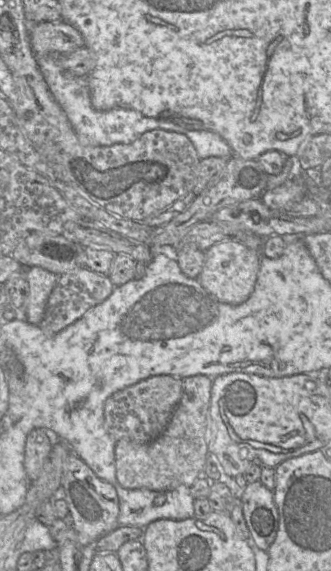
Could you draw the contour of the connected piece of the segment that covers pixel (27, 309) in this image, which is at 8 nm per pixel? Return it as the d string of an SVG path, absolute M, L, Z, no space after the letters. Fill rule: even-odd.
M39 266L26 268L23 276L28 283L28 294L17 318L24 319L32 325L39 325L59 276Z

